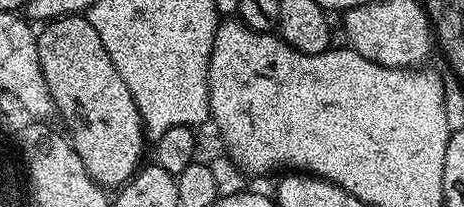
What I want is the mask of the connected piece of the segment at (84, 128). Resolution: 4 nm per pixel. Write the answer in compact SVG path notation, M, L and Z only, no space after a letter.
M67 16L47 21L38 34L38 55L57 117L62 117L62 122L66 125L65 133L74 146L74 151L80 156L84 168L103 188L125 186L140 168L143 161L142 149L148 146L148 139L142 129L142 117L136 108L136 100L132 100L128 84L124 84L120 72L116 72L112 56L108 56L104 44L100 44L96 28L92 28L85 16Z

